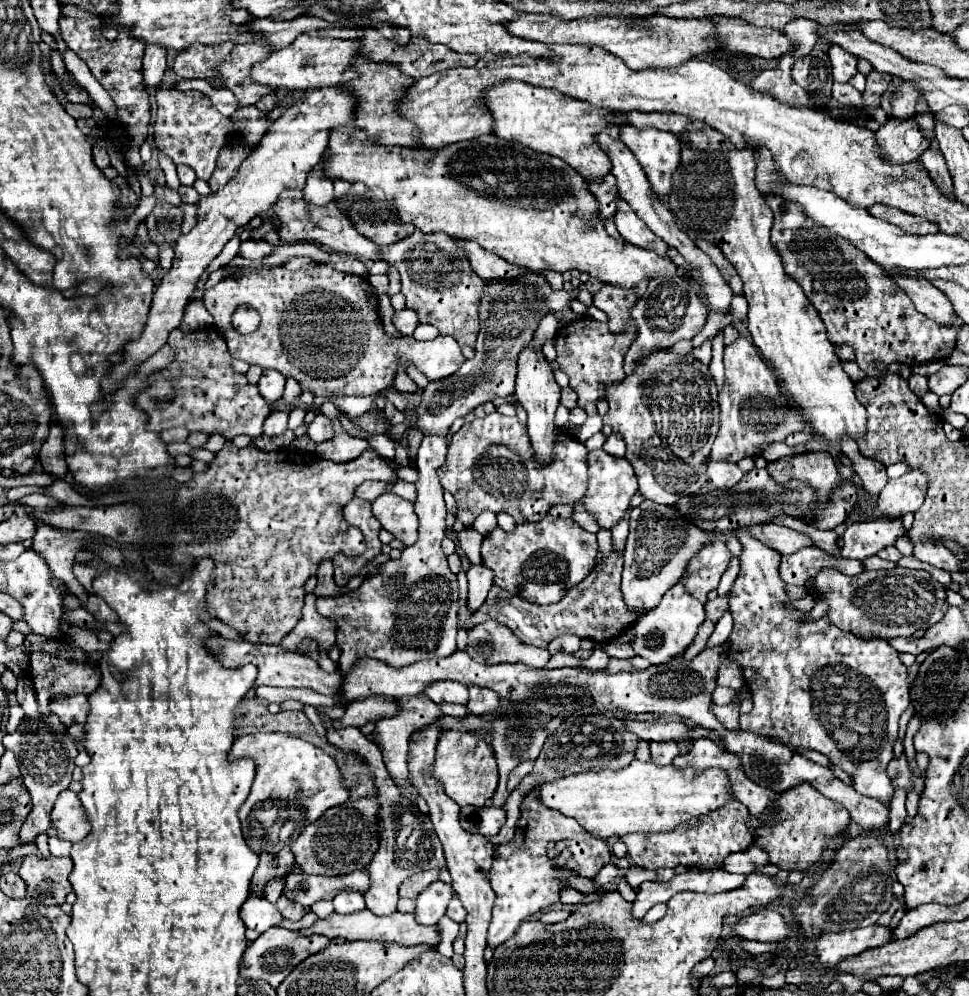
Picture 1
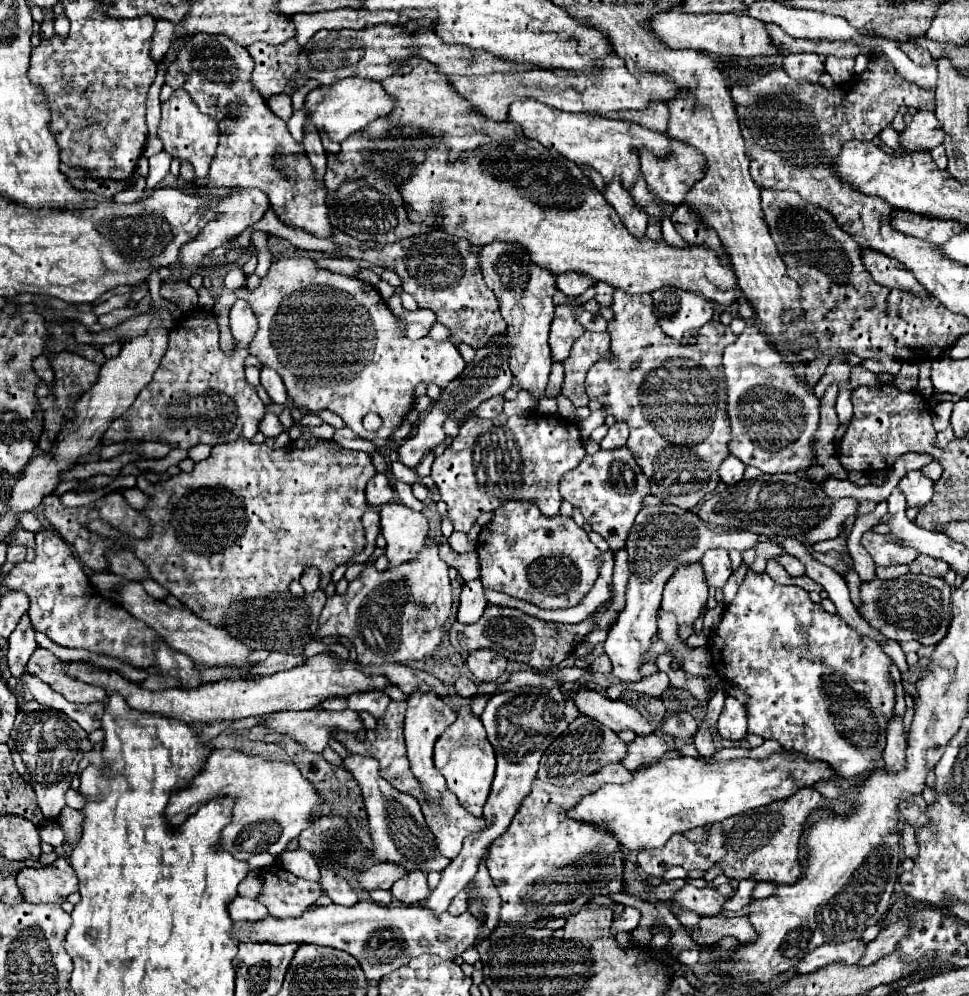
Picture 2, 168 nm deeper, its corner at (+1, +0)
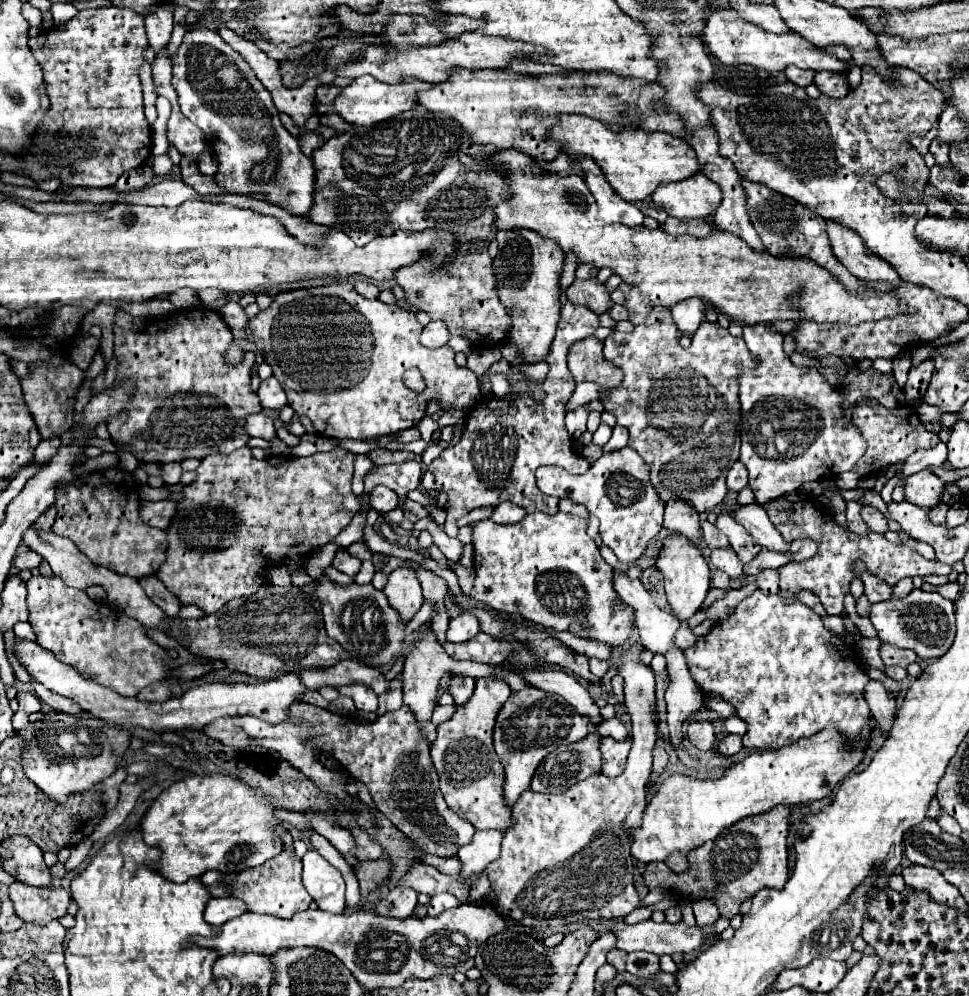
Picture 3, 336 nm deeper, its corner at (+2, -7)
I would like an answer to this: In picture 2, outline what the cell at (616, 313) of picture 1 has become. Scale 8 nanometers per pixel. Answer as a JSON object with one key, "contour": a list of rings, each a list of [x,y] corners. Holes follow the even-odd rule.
{"contour":[[[620,289],[614,293],[612,311],[616,317],[608,323],[610,357],[602,357],[602,361],[592,365],[586,375],[586,393],[600,401],[604,411],[614,415],[616,421],[628,423],[630,439],[626,447],[634,453],[640,469],[648,475],[652,495],[664,503],[692,511],[718,487],[718,465],[730,455],[730,419],[726,417],[726,375],[722,369],[722,353],[726,345],[738,339],[738,335],[720,321],[710,321],[700,329],[700,337],[694,343],[676,341],[662,333],[650,295],[628,295]]]}

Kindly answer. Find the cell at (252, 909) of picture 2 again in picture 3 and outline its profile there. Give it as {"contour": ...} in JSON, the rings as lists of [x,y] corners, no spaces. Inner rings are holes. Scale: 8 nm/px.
{"contour":[[[229,896],[229,898],[215,898],[215,900],[209,900],[209,908],[205,908],[205,920],[219,928],[227,920],[237,918],[237,916],[241,916],[245,912],[249,912],[249,908],[239,898],[233,898],[233,896]]]}

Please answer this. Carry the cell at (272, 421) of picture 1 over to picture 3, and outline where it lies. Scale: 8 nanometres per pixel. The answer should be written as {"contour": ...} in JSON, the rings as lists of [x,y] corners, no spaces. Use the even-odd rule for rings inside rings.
{"contour":[[[263,412],[249,416],[247,432],[249,432],[249,436],[257,436],[257,438],[263,438],[263,440],[269,440],[269,442],[277,440],[277,432],[275,432],[275,426],[273,426],[273,420]]]}

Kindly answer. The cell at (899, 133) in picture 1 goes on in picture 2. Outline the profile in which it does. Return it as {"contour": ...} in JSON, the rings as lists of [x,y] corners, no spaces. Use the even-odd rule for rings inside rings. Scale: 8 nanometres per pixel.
{"contour":[[[918,111],[912,117],[912,123],[900,133],[900,145],[906,151],[916,149],[934,149],[944,141],[942,127],[938,125],[938,119],[934,117],[934,111]]]}

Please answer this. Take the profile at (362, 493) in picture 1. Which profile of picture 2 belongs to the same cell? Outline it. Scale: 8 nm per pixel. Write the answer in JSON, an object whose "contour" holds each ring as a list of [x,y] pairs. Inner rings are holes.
{"contour":[[[378,473],[374,475],[368,485],[366,485],[366,499],[368,499],[368,505],[374,505],[374,507],[380,507],[380,505],[386,505],[394,499],[394,487],[390,485],[388,477]]]}

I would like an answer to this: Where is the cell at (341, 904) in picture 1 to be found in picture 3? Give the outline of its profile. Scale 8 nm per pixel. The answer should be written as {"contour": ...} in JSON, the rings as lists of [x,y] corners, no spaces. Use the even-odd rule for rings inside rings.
{"contour":[[[309,850],[303,856],[303,884],[321,910],[333,914],[345,912],[343,876],[321,854]]]}

